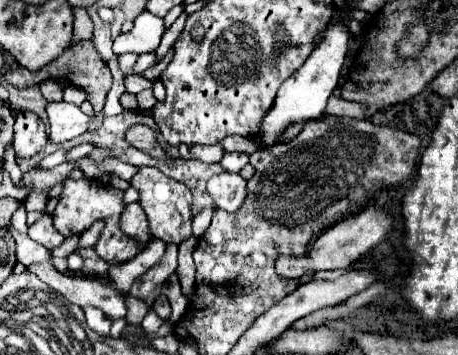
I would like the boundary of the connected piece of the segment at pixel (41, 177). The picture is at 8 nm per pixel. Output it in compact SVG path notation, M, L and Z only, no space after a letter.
M77 162L75 164L59 164L53 170L31 170L27 174L23 174L21 184L19 186L27 186L29 190L45 190L45 188L53 188L55 184L63 182L65 178L69 178L69 174L77 170Z

